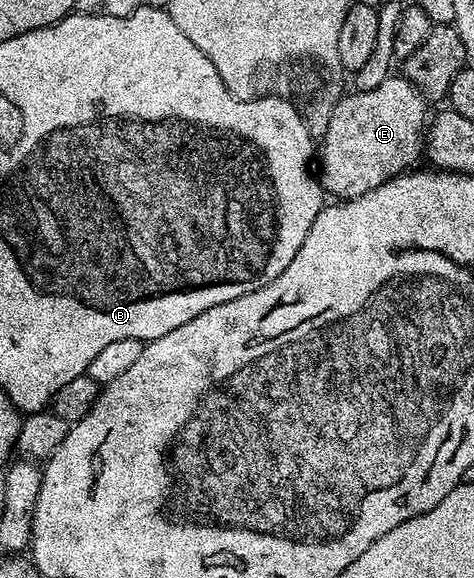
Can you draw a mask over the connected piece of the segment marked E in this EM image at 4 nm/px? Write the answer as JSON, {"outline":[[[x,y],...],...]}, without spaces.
{"outline":[[[390,75],[379,83],[379,87],[371,87],[371,91],[346,92],[330,109],[329,125],[319,141],[322,190],[333,199],[362,197],[367,195],[367,191],[375,191],[375,187],[412,170],[416,166],[413,164],[423,157],[423,138],[427,128],[425,108],[427,102],[424,95],[404,75]]]}

